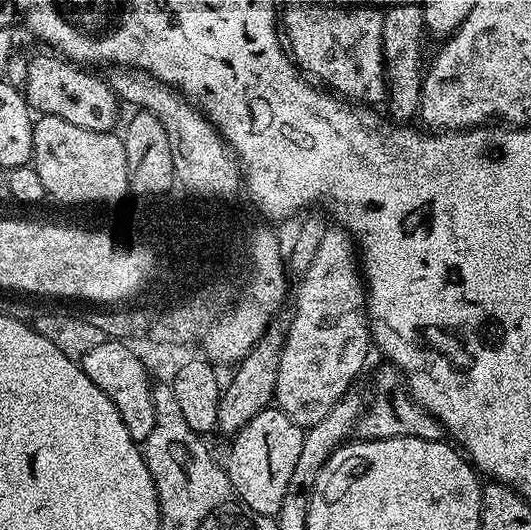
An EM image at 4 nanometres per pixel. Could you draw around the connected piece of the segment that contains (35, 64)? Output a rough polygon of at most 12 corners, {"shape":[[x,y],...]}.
{"shape":[[59,55],[33,56],[28,108],[113,132],[118,93]]}

